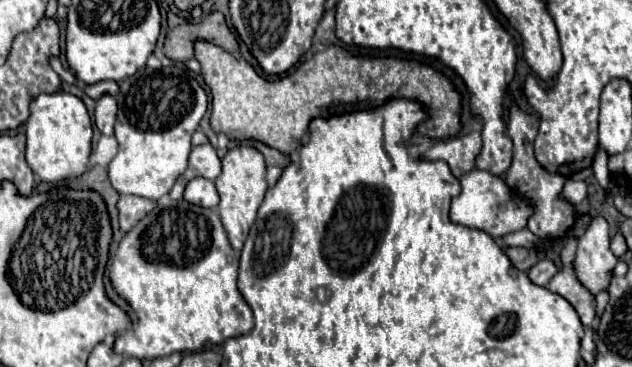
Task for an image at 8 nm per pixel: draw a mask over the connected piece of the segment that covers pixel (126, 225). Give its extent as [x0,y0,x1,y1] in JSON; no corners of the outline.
[116,195,156,233]

